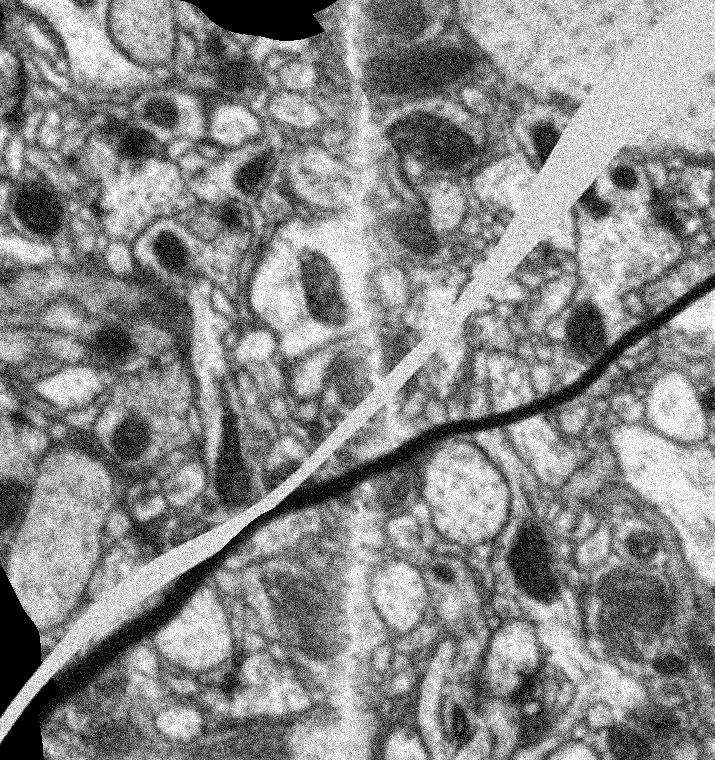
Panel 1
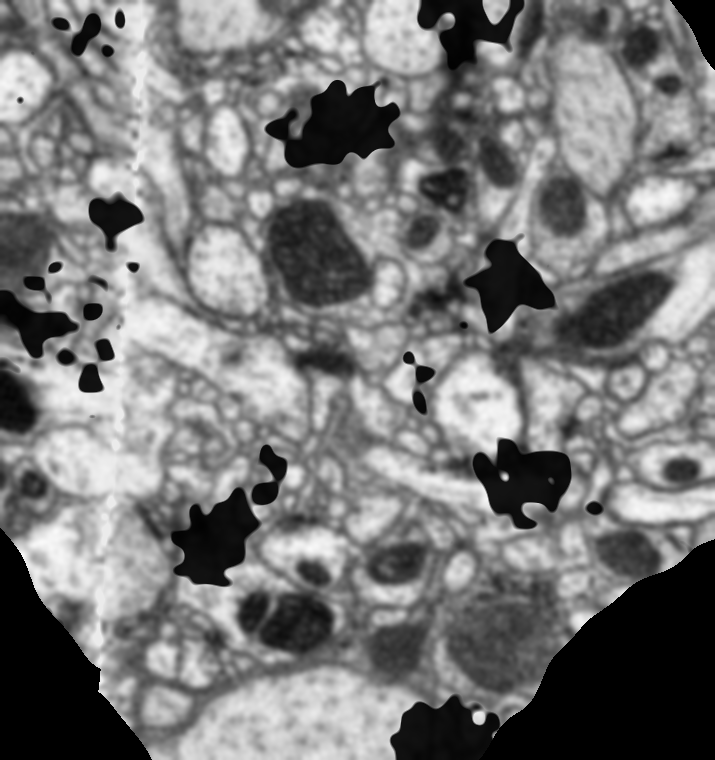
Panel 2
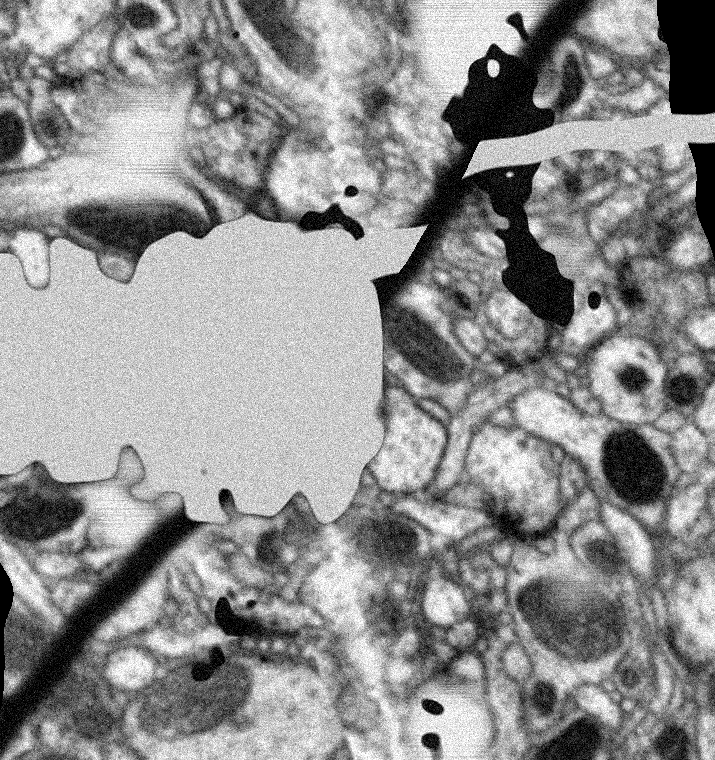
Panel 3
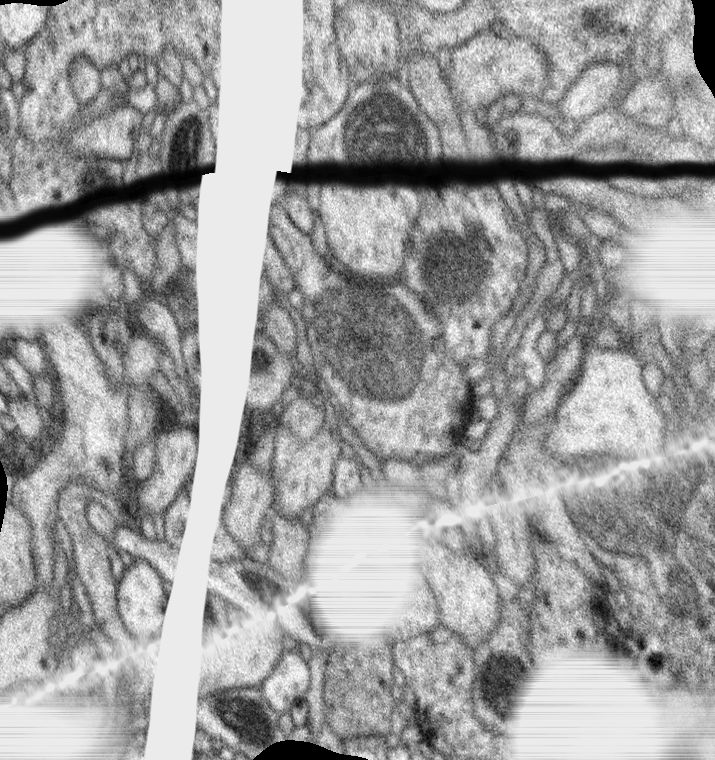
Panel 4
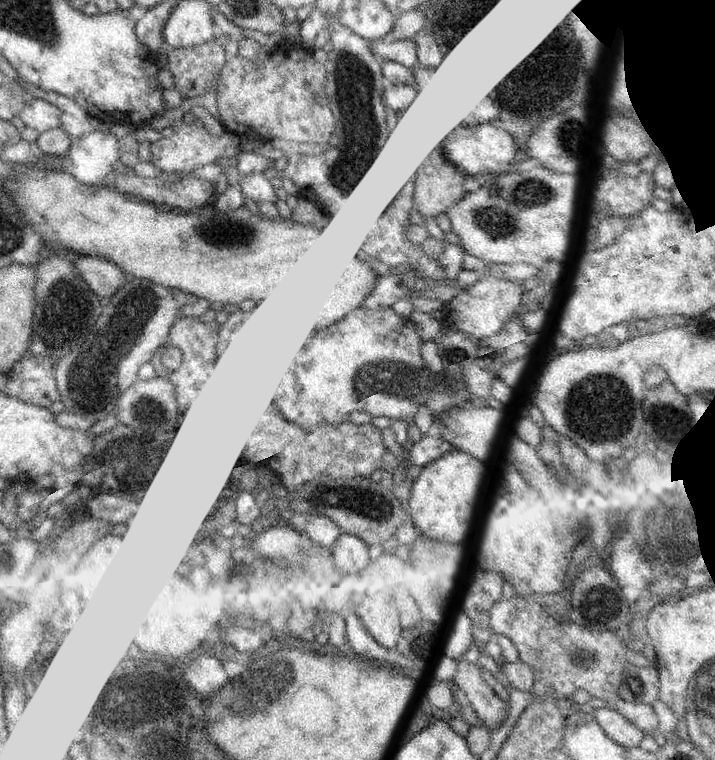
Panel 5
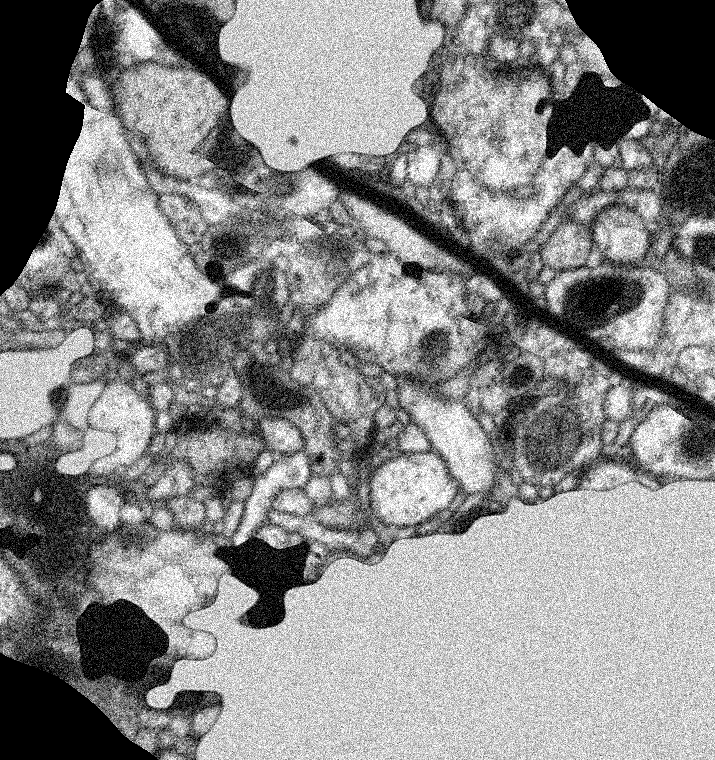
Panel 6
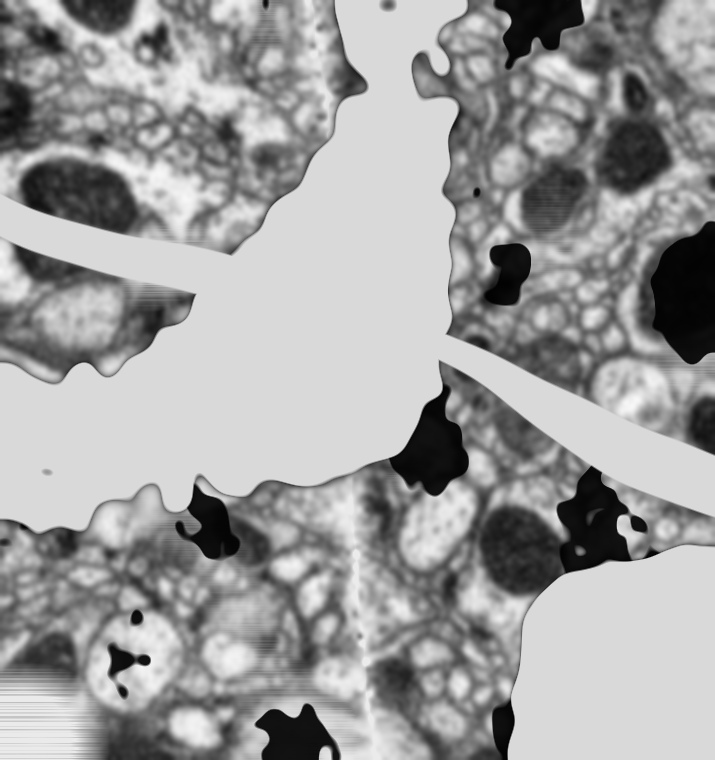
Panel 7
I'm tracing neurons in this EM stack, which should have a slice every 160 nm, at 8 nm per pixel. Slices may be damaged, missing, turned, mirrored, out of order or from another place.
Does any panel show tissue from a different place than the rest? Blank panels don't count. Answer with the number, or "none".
4

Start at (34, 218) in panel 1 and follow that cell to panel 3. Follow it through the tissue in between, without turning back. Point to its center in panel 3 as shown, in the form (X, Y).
(54, 131)

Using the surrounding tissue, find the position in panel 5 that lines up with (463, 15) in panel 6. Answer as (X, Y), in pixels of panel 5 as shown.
(201, 35)

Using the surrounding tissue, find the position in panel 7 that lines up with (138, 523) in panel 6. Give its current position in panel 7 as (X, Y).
(210, 716)

